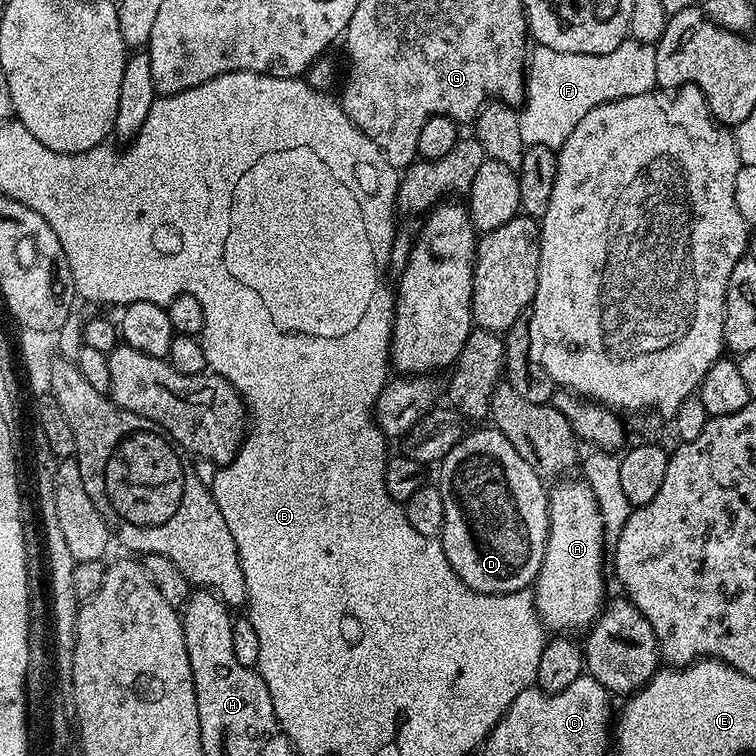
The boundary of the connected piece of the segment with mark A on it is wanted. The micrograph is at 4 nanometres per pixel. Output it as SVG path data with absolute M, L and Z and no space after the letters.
M564 478L559 481L560 484L555 489L554 487L548 494L548 541L546 542L546 550L542 558L542 566L538 570L534 581L534 599L536 602L536 613L540 616L540 623L545 629L552 634L576 634L579 628L588 630L592 627L593 622L600 616L600 610L606 603L606 595L604 596L604 564L606 568L606 552L604 556L604 543L606 537L604 535L604 519L600 513L600 503L596 500L594 490L590 490L587 480L577 478L577 480L568 480L572 478Z

